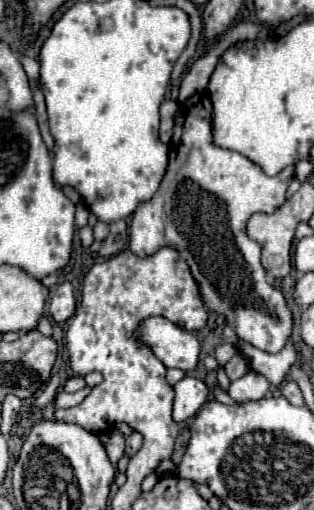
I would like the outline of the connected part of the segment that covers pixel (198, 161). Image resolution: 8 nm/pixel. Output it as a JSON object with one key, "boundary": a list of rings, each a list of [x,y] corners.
{"boundary":[[[194,94],[188,98],[176,116],[174,126],[174,138],[170,142],[170,164],[166,170],[166,176],[156,192],[156,196],[148,204],[140,204],[130,222],[130,250],[138,254],[140,258],[150,256],[158,252],[160,246],[176,246],[174,242],[166,240],[164,230],[164,202],[168,194],[174,202],[174,228],[182,236],[182,242],[186,248],[182,250],[182,258],[190,264],[190,270],[200,284],[202,298],[206,306],[218,314],[226,316],[226,322],[236,330],[238,338],[244,342],[250,342],[252,346],[264,350],[264,352],[280,352],[286,340],[292,334],[292,314],[286,306],[286,300],[280,290],[276,290],[266,280],[266,270],[260,264],[260,244],[250,240],[246,234],[246,222],[256,212],[268,212],[272,214],[278,210],[286,200],[286,188],[294,176],[294,166],[284,168],[276,176],[266,176],[264,170],[248,160],[246,156],[234,152],[234,150],[222,150],[212,142],[212,104],[208,94]]]}

